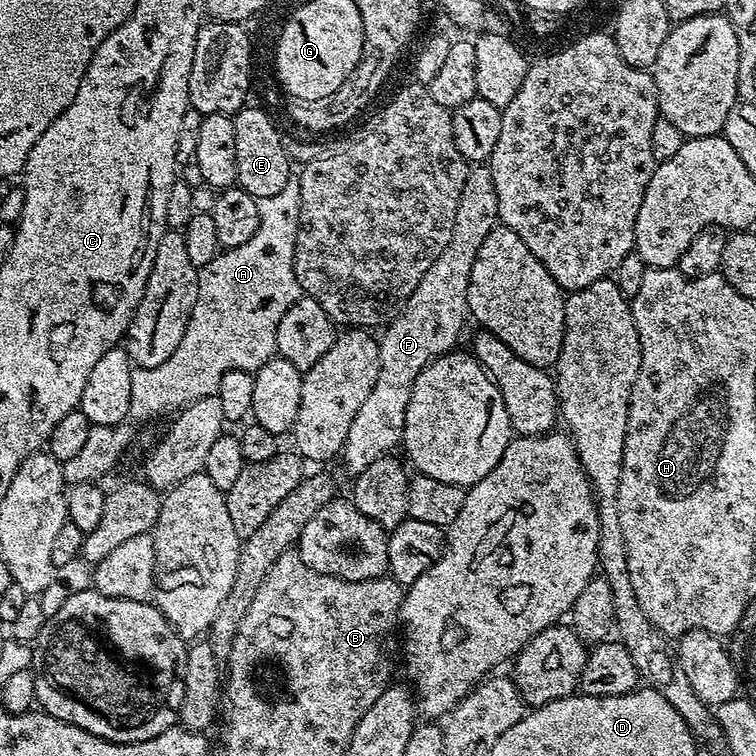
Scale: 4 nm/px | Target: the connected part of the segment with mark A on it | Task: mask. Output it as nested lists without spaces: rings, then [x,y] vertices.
[[[294,174],[270,198],[258,200],[258,230],[250,242],[221,251],[206,266],[198,269],[198,302],[194,302],[192,316],[188,319],[182,342],[162,362],[162,366],[136,368],[130,382],[130,416],[133,421],[148,420],[151,416],[175,413],[203,396],[215,396],[222,382],[222,374],[230,370],[256,373],[263,364],[277,355],[276,327],[290,306],[300,299],[300,283],[294,274],[294,250],[300,221],[300,178]]]

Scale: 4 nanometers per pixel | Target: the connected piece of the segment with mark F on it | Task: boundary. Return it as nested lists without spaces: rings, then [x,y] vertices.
[[[469,167],[462,194],[458,198],[458,214],[454,214],[454,230],[446,250],[434,258],[434,266],[422,274],[422,282],[418,282],[414,294],[410,294],[404,307],[379,337],[378,379],[374,381],[374,390],[370,390],[366,402],[362,402],[358,414],[354,414],[354,422],[350,422],[350,434],[346,434],[342,449],[349,473],[366,470],[370,462],[395,453],[401,447],[406,426],[406,406],[410,402],[410,390],[414,390],[414,378],[418,378],[418,374],[431,360],[457,347],[456,339],[464,328],[464,316],[466,320],[469,315],[470,266],[474,266],[478,246],[486,242],[486,234],[498,227],[499,218],[498,194],[494,190],[491,167]]]

